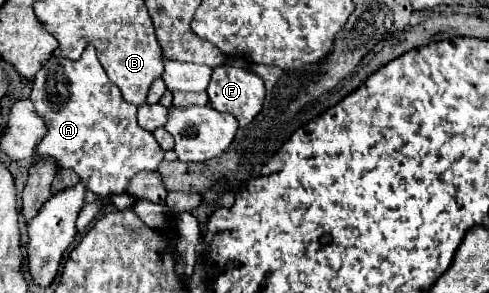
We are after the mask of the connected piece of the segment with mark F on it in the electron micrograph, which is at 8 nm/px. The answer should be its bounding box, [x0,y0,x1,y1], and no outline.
[207,66,265,128]

